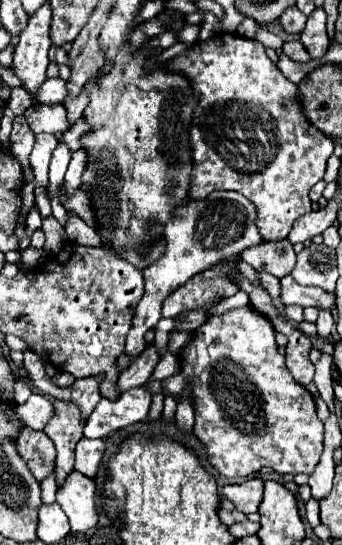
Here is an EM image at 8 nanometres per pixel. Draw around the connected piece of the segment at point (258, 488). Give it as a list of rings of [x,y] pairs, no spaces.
[[[253,478],[241,484],[231,484],[231,486],[223,486],[221,494],[233,502],[233,506],[243,512],[243,514],[251,514],[257,512],[261,498],[263,498],[263,480],[261,478]]]

